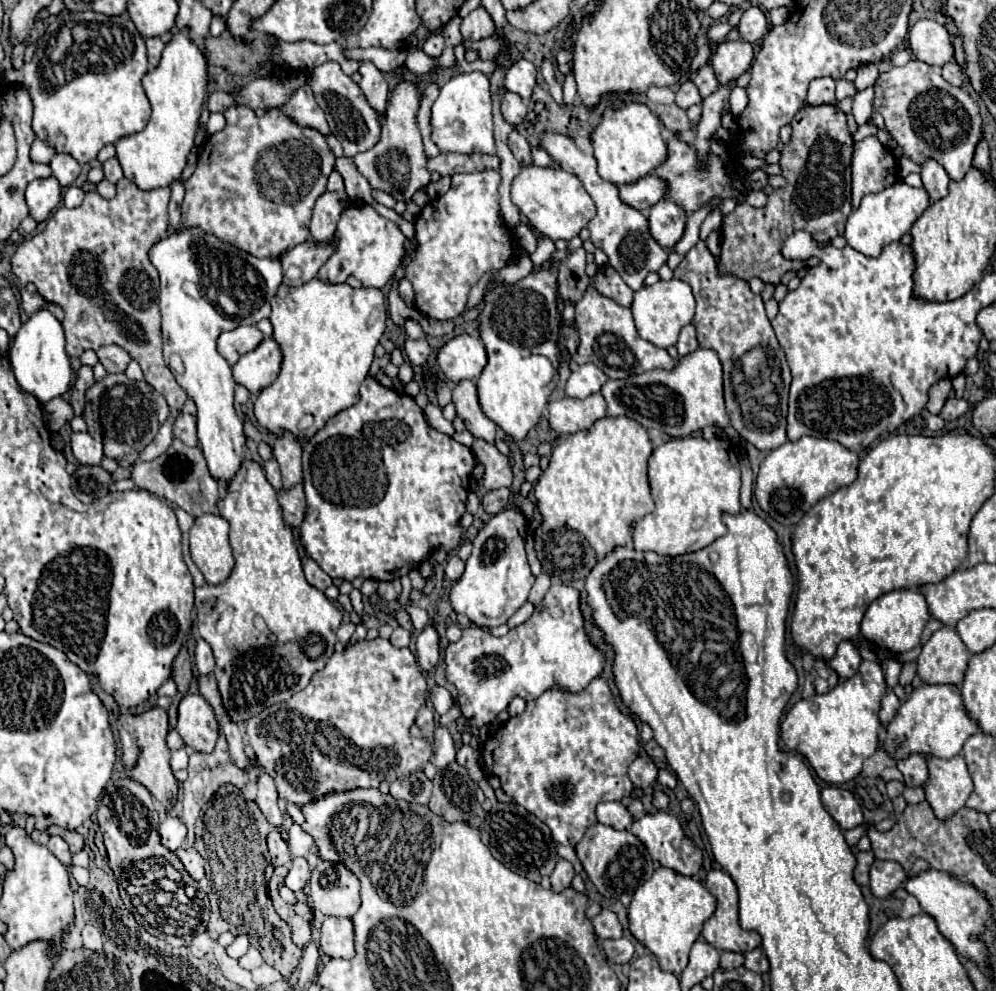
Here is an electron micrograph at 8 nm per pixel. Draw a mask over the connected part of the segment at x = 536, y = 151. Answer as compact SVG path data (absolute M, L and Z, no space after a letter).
M531 148L531 158L533 158L533 164L535 166L553 166L557 168L559 164L553 164L553 160L549 160L549 154L547 152L541 152L541 148Z

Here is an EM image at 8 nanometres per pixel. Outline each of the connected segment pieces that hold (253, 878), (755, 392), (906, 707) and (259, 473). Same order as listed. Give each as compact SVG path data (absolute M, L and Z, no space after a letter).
M221 784L213 798L205 804L205 812L197 818L195 826L195 846L203 860L209 862L211 868L211 908L219 912L221 920L211 920L209 932L211 936L219 936L229 930L233 934L241 934L243 922L253 922L259 938L259 946L265 956L273 956L273 960L285 960L289 968L299 964L301 948L297 948L291 940L291 928L283 922L267 896L265 882L265 836L259 828L269 828L271 824L265 820L263 812L253 800L245 800L241 790L231 784Z
M699 240L675 268L675 278L693 288L697 302L693 324L697 328L699 344L713 348L723 364L725 406L731 426L759 450L773 450L787 442L785 418L791 372L785 352L775 338L761 296L753 294L749 284L735 274L719 274L717 266L717 256Z
M923 684L913 690L907 702L901 704L895 720L887 726L887 738L881 744L895 760L905 758L911 752L931 754L939 758L953 758L963 750L969 736L977 732L977 722L963 706L961 690L955 684Z
M245 460L235 476L225 486L225 496L217 502L219 514L231 524L231 540L235 552L233 574L219 586L201 586L195 590L197 608L197 630L203 640L213 648L215 656L215 678L219 684L219 694L223 708L235 724L247 722L261 710L289 700L293 694L301 692L313 672L325 666L325 660L333 654L335 632L341 626L341 612L333 602L317 588L313 588L301 570L301 560L293 534L283 522L281 506L277 502L277 492L267 482L263 466L259 462Z

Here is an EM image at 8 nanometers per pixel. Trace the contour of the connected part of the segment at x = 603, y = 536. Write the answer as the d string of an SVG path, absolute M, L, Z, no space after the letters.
M605 416L589 430L569 434L553 448L549 466L533 486L533 496L541 514L541 526L535 530L535 552L545 574L563 584L579 582L585 580L589 570L611 550L617 546L633 546L633 524L655 508L647 482L647 460L651 452L653 444L647 430L625 416L617 420Z

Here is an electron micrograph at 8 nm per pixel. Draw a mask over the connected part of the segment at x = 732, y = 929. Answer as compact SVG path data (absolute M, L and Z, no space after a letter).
M711 870L707 874L707 890L717 900L717 910L703 924L701 936L717 950L749 952L761 944L757 932L743 930L737 916L737 886L723 870Z

